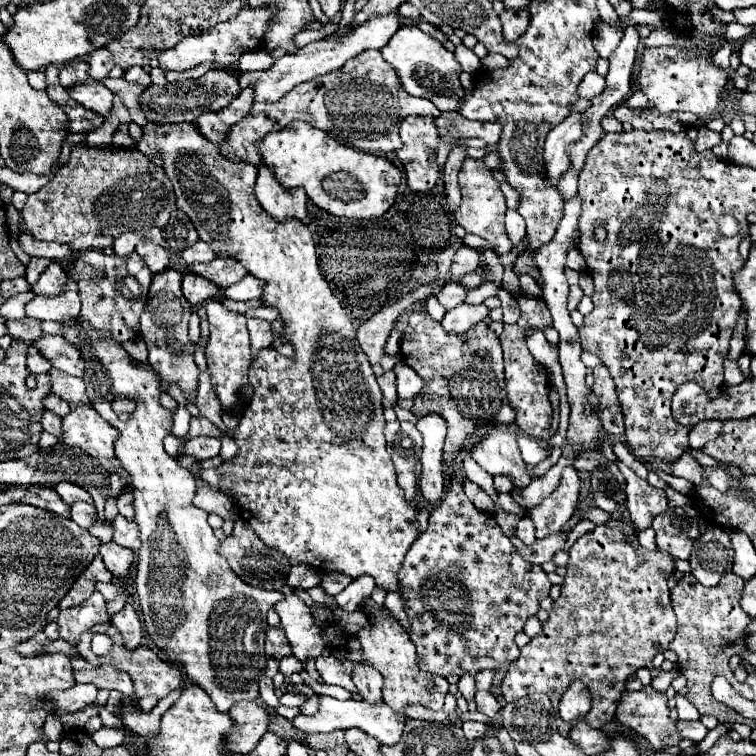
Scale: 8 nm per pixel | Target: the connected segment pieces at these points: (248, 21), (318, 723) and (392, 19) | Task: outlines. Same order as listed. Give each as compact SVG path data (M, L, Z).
M248 8L240 14L236 14L234 18L230 18L228 22L216 24L212 26L212 30L204 32L204 34L196 34L192 38L184 38L180 44L176 44L170 50L164 50L164 54L160 54L160 66L164 70L176 70L176 72L184 72L188 68L194 68L202 62L218 62L218 64L234 64L238 60L238 56L234 56L240 48L262 48L262 34L268 28L268 22L272 20L274 10L254 10Z
M320 696L320 708L312 716L298 714L292 724L304 732L304 734L320 734L320 732L334 732L334 730L346 730L346 728L360 728L368 732L372 738L376 738L382 744L396 744L400 740L400 734L404 730L404 718L396 714L390 706L368 706L366 702L354 702L354 700L336 700L330 696Z
M392 10L390 14L372 14L362 26L356 26L356 28L352 28L350 32L346 32L342 36L340 34L332 34L328 38L322 38L322 40L306 44L298 54L284 54L268 70L262 70L262 72L242 72L240 74L240 86L246 88L248 84L252 84L254 86L254 94L256 94L256 98L254 98L256 102L276 102L286 92L290 92L294 86L298 86L302 82L308 82L312 78L324 76L324 74L328 74L332 70L342 68L346 64L346 60L358 56L360 52L370 50L370 48L380 50L396 34L396 30L402 24L406 24L406 20L400 16L398 10Z

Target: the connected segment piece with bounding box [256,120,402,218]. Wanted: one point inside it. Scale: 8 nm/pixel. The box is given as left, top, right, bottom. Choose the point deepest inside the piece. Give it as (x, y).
(345, 182)

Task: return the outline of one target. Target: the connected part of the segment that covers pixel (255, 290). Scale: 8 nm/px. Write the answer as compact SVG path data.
M246 276L240 282L228 286L224 290L224 296L230 300L252 300L252 298L260 298L264 288L266 288L266 282L260 282L260 278L254 278L254 276Z

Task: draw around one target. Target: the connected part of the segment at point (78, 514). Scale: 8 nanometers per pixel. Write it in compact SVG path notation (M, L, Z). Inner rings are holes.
M76 502L70 506L70 518L78 524L78 526L84 526L84 528L90 528L96 524L96 516L98 516L98 510L92 502Z

